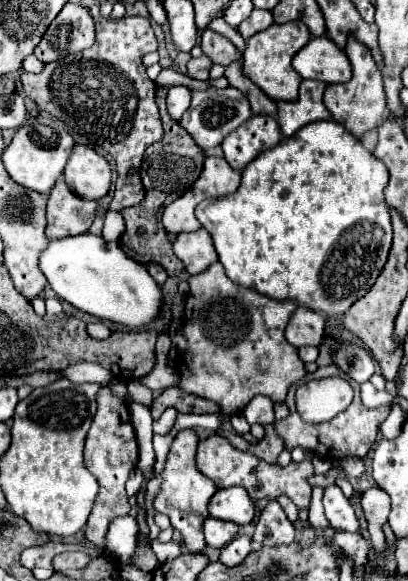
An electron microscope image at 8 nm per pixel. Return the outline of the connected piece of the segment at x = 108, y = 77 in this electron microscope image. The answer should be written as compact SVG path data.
M122 17L118 21L112 19L102 19L96 23L96 43L80 53L66 55L54 63L48 63L42 73L22 73L20 81L24 87L24 93L42 109L48 111L50 115L62 119L74 133L86 137L90 143L100 145L104 151L108 151L118 169L118 179L116 179L116 191L110 203L110 209L122 211L126 207L132 207L140 203L146 197L146 191L142 187L140 175L134 173L128 177L130 167L140 167L144 151L150 143L156 143L164 135L164 127L160 121L158 105L156 105L156 85L154 81L148 79L146 67L142 65L142 57L150 51L156 51L158 43L152 31L152 25L144 17Z

